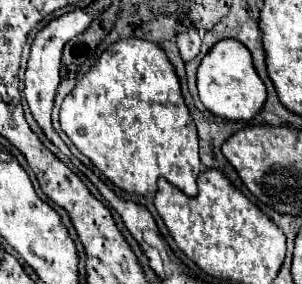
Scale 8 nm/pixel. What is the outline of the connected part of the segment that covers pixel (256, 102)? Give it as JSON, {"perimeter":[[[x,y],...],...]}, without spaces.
{"perimeter":[[[219,40],[201,60],[197,70],[197,88],[203,106],[227,120],[251,120],[265,104],[267,90],[259,78],[251,52],[239,40]]]}

